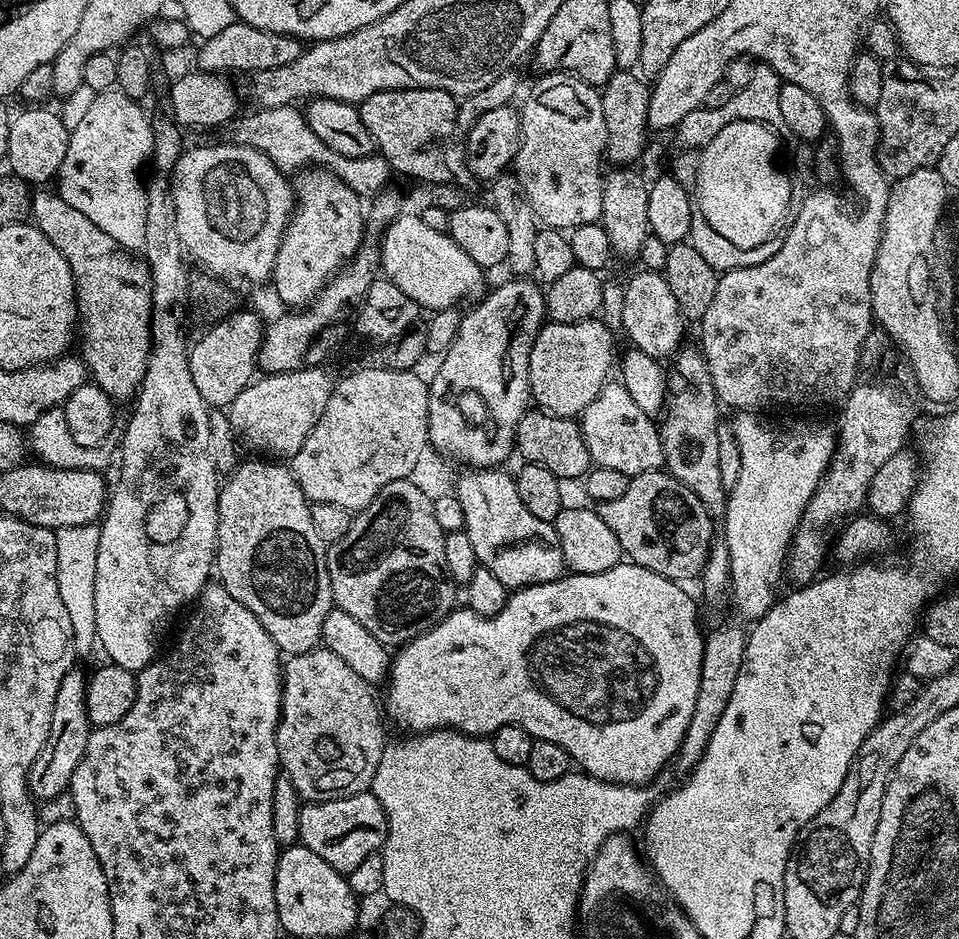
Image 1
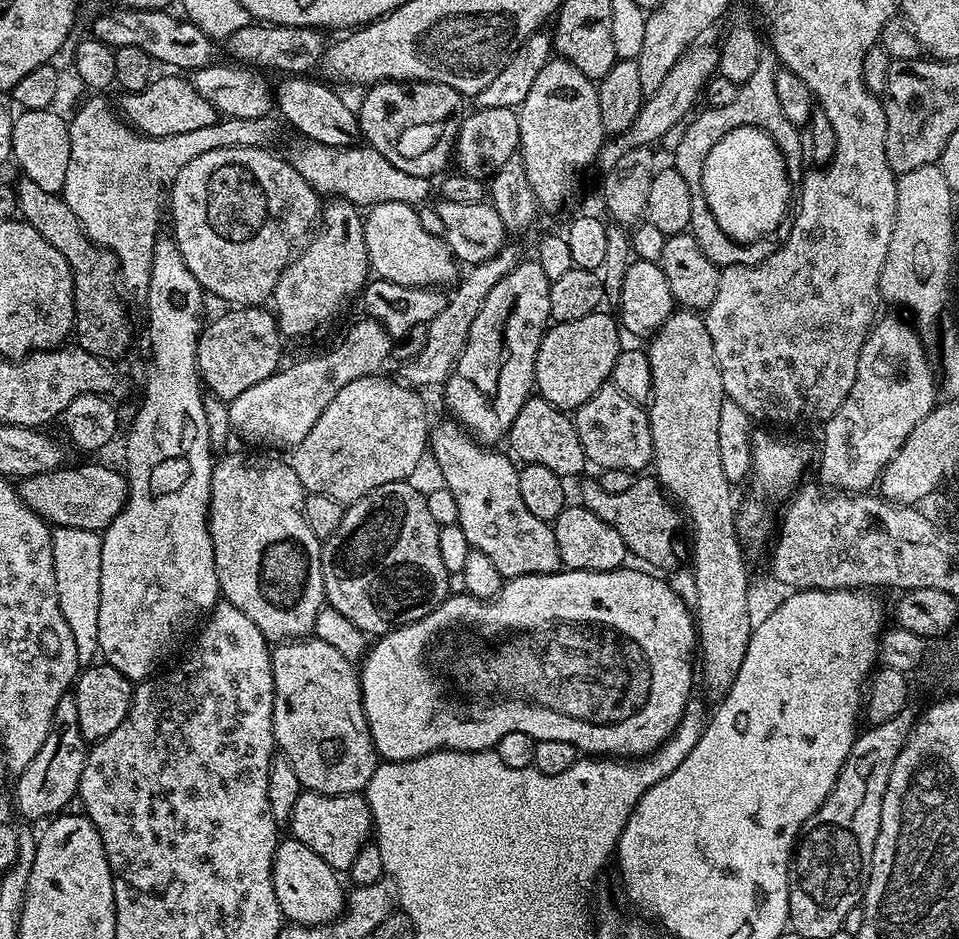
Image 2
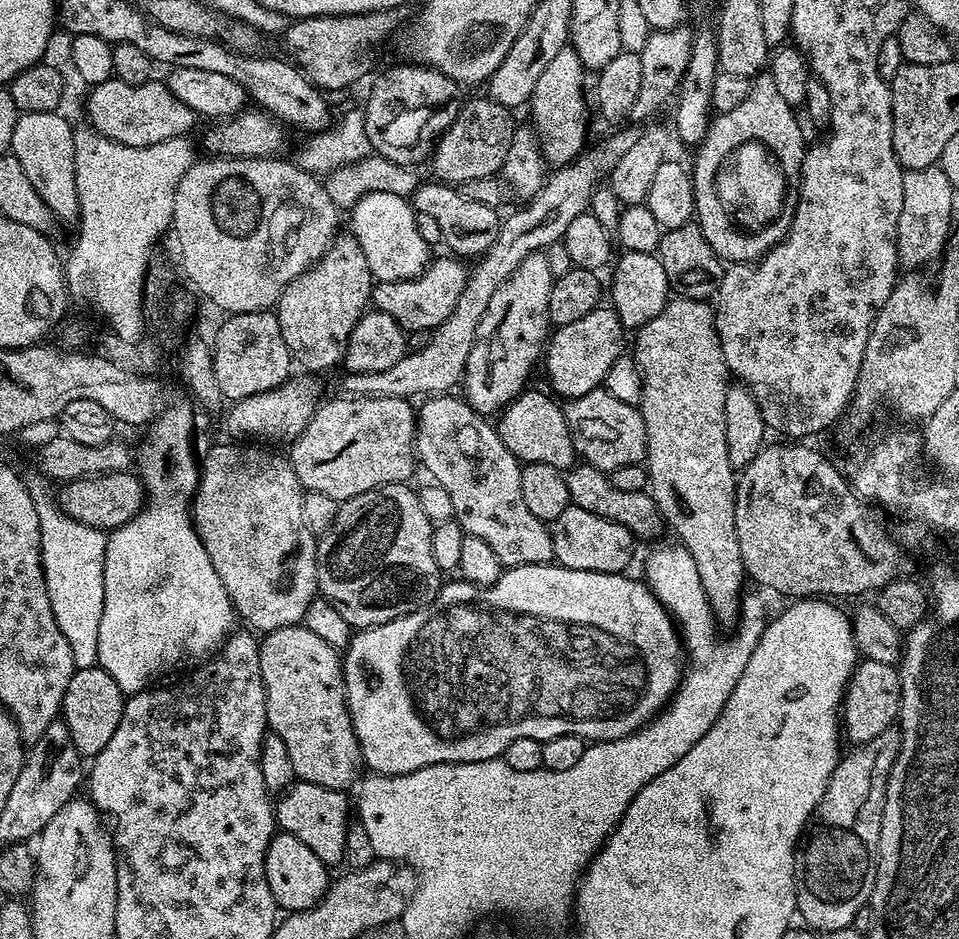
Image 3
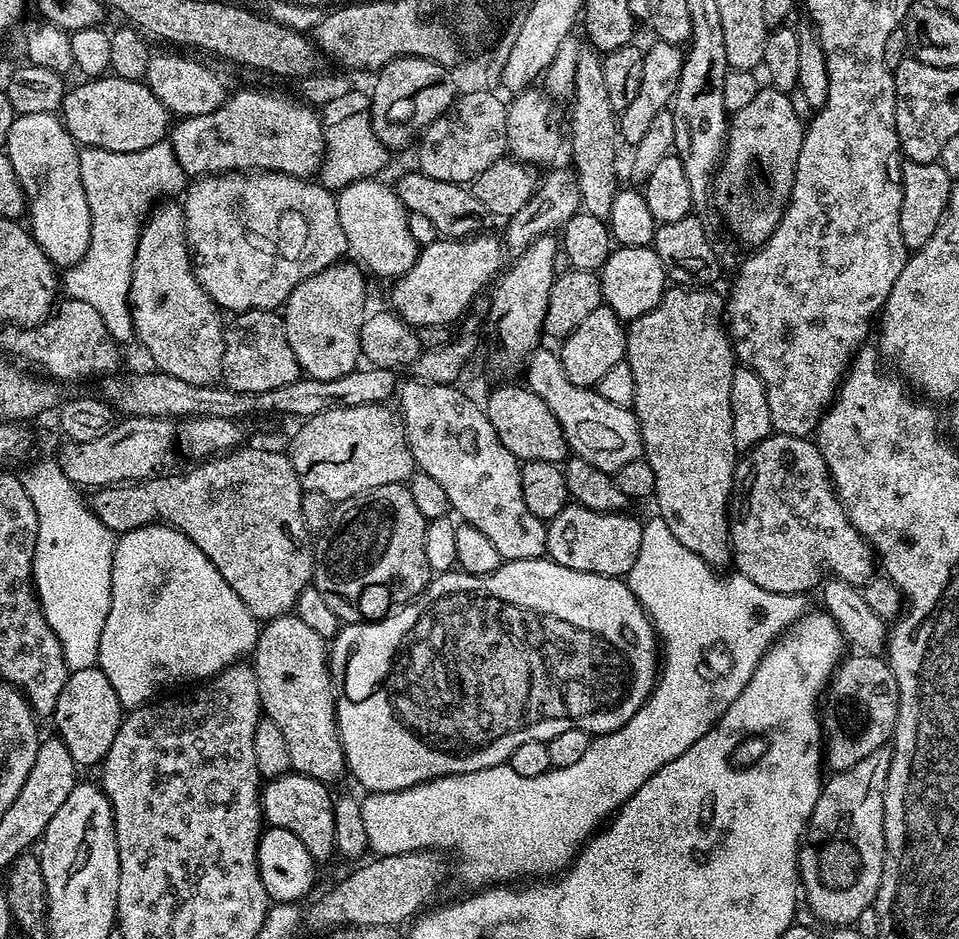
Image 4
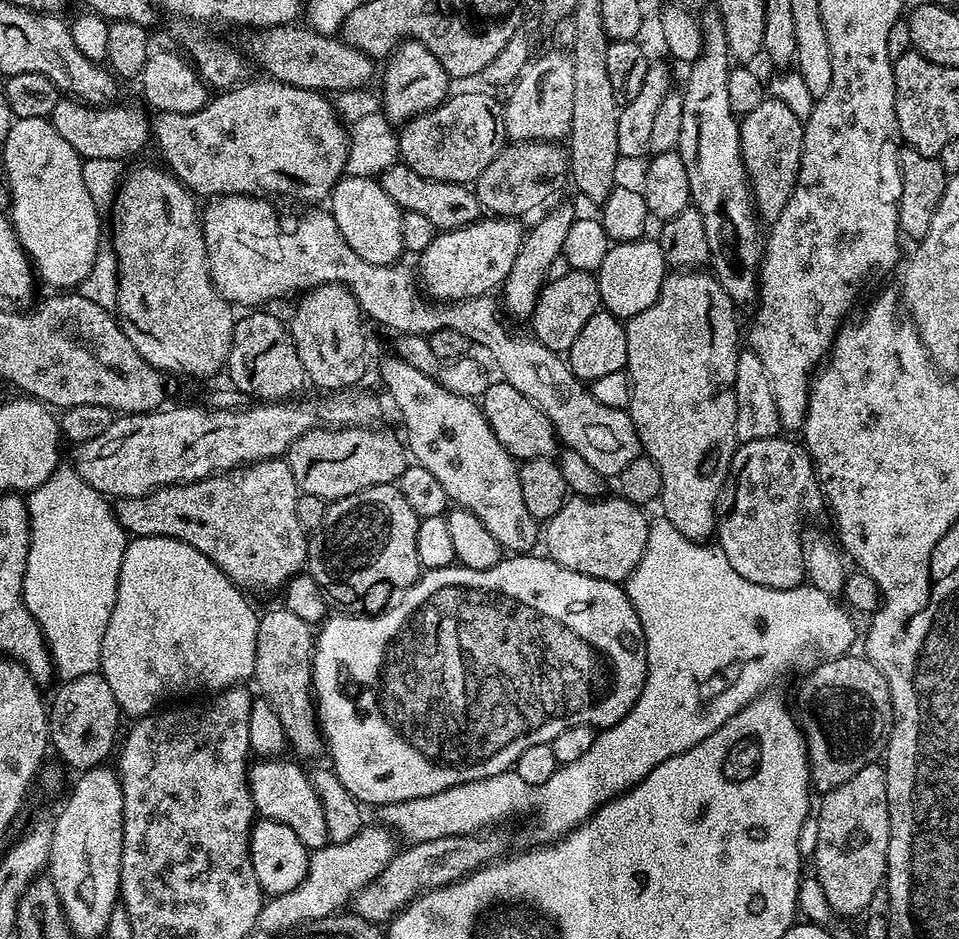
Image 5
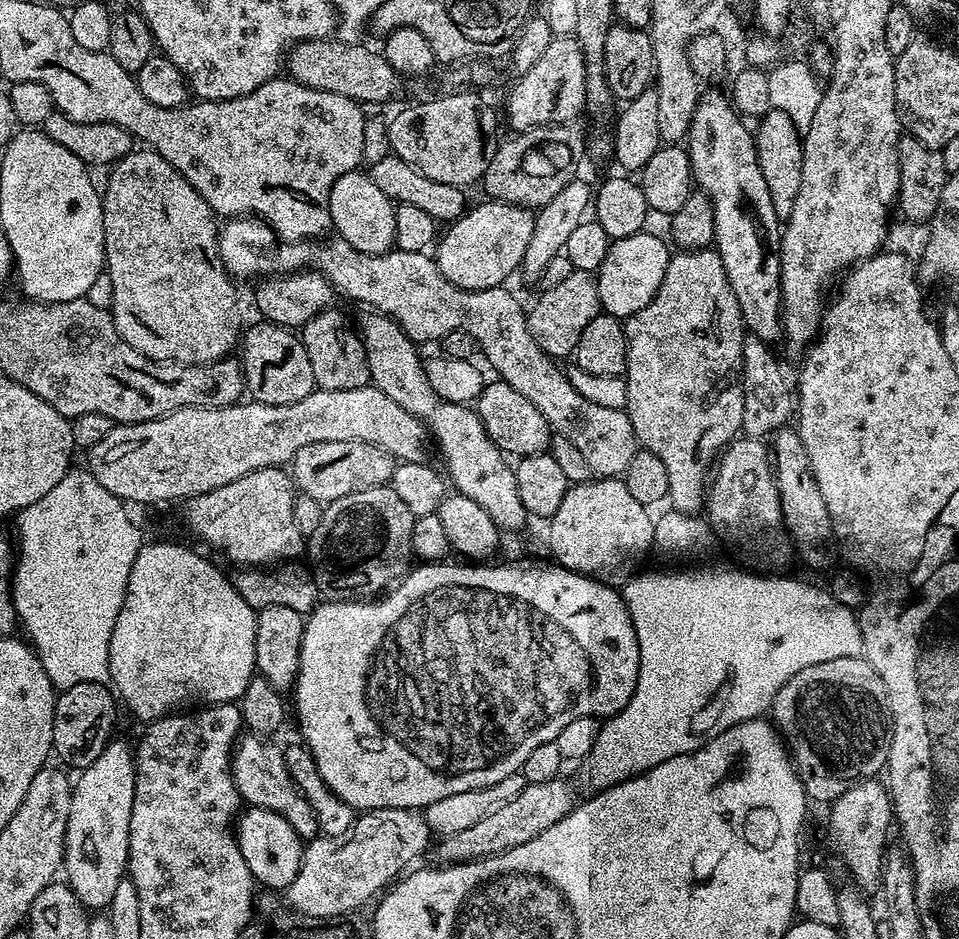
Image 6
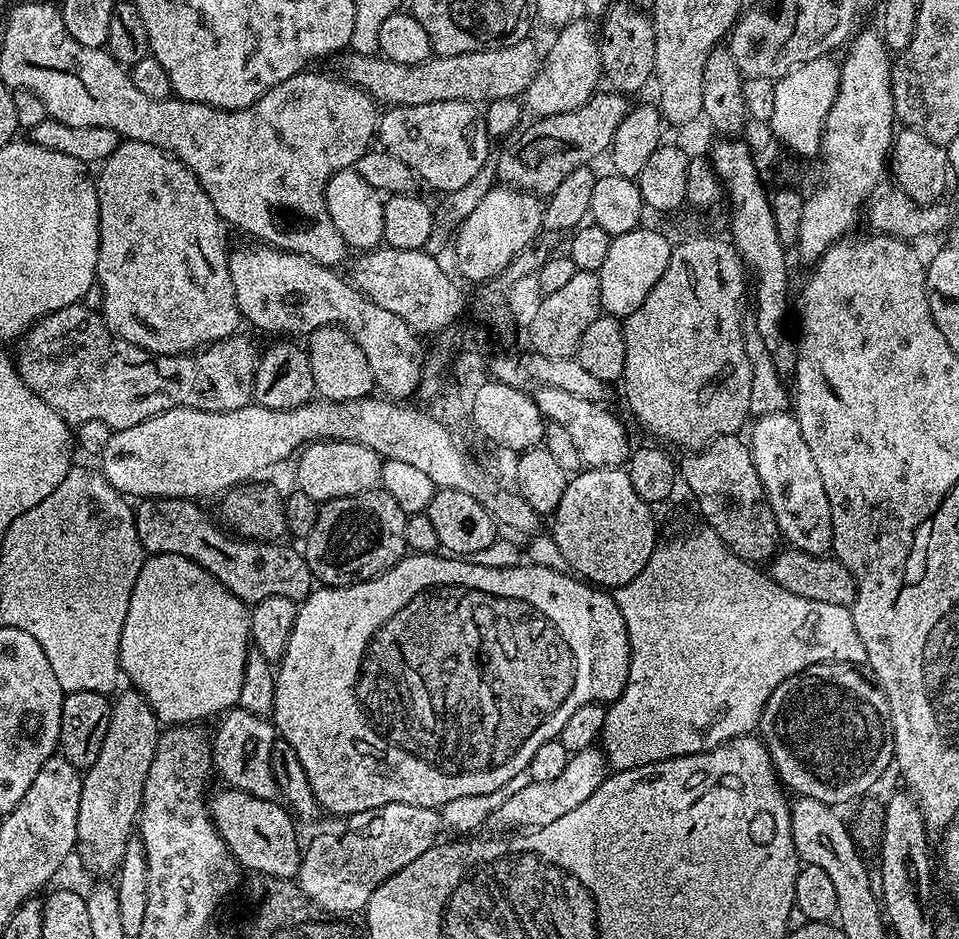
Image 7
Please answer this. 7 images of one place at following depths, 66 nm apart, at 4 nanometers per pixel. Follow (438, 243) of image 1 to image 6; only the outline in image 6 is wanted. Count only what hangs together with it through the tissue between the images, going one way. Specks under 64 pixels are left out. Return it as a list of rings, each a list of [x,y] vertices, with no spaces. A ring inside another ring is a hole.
[[[363,171],[347,172],[342,174],[342,178],[338,178],[338,182],[334,182],[334,186],[330,190],[330,206],[328,209],[330,210],[335,235],[341,240],[350,242],[350,246],[354,246],[354,250],[365,252],[371,256],[393,251],[396,243],[393,201],[388,200],[386,194],[382,194],[382,190],[378,190],[378,186],[374,186],[374,182],[370,182],[370,178]]]

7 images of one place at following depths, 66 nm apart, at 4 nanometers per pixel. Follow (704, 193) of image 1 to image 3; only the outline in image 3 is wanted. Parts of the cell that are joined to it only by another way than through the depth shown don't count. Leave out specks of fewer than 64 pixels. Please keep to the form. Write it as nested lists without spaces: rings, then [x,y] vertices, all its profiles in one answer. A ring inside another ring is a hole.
[[[759,141],[744,143],[736,149],[730,161],[717,173],[717,195],[722,198],[724,206],[733,212],[737,223],[746,228],[767,227],[770,221],[781,215],[786,190],[788,184],[784,173]]]

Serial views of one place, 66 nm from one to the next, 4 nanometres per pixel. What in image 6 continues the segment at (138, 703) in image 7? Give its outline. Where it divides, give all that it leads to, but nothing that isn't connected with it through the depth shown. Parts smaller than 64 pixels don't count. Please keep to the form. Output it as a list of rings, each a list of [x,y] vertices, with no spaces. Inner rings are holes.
[[[113,738],[72,785],[70,818],[64,835],[63,875],[72,893],[88,910],[107,909],[118,882],[125,879],[130,842],[130,810],[134,804],[136,758],[133,745]]]

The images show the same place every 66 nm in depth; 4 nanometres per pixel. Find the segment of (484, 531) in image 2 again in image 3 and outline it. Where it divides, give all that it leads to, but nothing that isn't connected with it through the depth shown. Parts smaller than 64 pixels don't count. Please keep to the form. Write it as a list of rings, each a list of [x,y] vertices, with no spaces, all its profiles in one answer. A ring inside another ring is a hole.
[[[433,394],[421,404],[416,418],[415,455],[432,475],[429,477],[450,494],[454,518],[464,533],[482,538],[498,554],[505,569],[553,563],[549,525],[530,514],[522,498],[521,461],[506,450],[495,427],[456,394]]]

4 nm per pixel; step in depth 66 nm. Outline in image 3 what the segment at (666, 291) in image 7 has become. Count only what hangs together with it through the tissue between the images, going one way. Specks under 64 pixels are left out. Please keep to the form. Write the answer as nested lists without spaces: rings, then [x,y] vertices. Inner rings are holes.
[[[689,296],[669,299],[657,316],[635,329],[636,365],[640,371],[642,394],[639,410],[646,426],[648,455],[646,467],[650,494],[660,511],[660,519],[676,531],[675,539],[694,558],[702,590],[717,621],[735,621],[740,615],[746,573],[742,550],[738,550],[736,529],[736,482],[730,456],[726,454],[725,401],[730,373],[716,329],[716,314],[708,300],[691,300]]]

